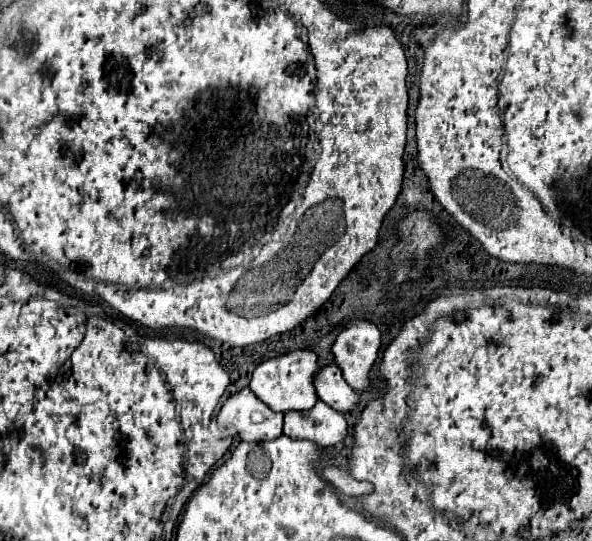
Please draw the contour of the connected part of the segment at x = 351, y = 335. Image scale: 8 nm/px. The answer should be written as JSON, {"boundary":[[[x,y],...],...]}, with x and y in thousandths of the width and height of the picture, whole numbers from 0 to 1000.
{"boundary":[[[593,593],[563,638],[566,671],[583,704],[613,726],[627,715],[627,682],[644,645],[644,616],[627,593]]]}

